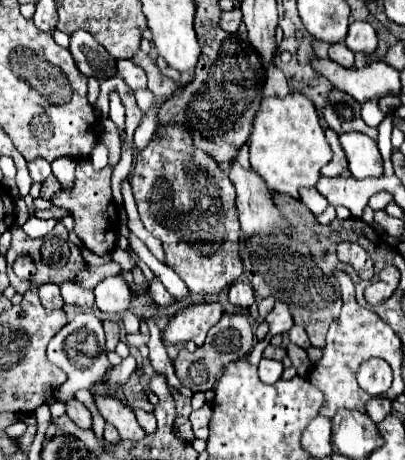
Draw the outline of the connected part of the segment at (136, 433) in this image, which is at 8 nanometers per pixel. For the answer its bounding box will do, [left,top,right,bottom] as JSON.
[92,392,146,440]

